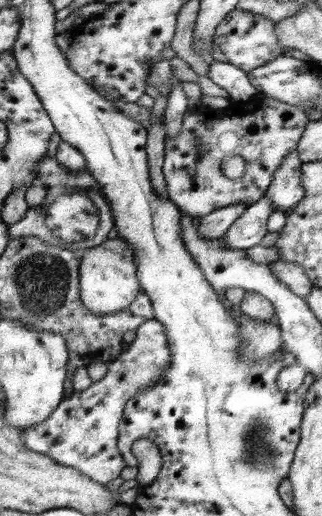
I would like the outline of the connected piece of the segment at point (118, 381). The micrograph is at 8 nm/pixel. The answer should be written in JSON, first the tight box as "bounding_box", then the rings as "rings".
{"bounding_box":[22,319,170,484],"rings":[[[155,319],[144,322],[136,330],[136,338],[129,347],[121,352],[115,361],[107,363],[108,371],[104,378],[95,381],[92,386],[82,392],[75,392],[72,396],[65,397],[45,421],[26,428],[22,434],[24,444],[34,452],[50,457],[58,465],[74,468],[98,484],[108,484],[110,480],[121,476],[122,470],[127,467],[117,447],[119,425],[126,403],[138,392],[156,382],[170,364],[170,359],[168,337],[162,323]]]}

